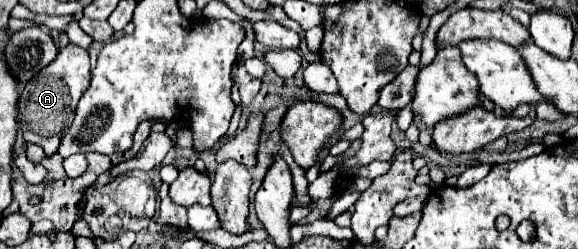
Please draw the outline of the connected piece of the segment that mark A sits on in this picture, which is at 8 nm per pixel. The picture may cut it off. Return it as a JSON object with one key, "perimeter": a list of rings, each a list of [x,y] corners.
{"perimeter":[[[70,43],[68,47],[58,51],[58,57],[54,59],[52,65],[44,67],[38,75],[34,75],[26,83],[26,87],[20,95],[18,119],[20,119],[22,137],[26,139],[26,143],[40,145],[48,157],[56,155],[62,135],[72,127],[78,101],[84,95],[84,91],[88,89],[88,85],[90,85],[88,51]]]}

